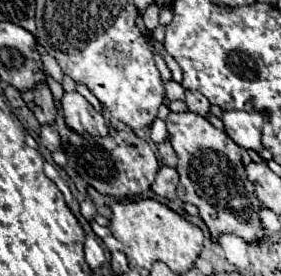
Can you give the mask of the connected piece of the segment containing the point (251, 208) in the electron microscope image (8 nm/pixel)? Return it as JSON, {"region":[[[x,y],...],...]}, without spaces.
{"region":[[[171,112],[167,116],[167,132],[169,142],[179,158],[179,200],[199,208],[199,216],[207,224],[213,240],[219,240],[221,234],[233,234],[245,242],[259,242],[265,234],[259,218],[259,210],[263,206],[255,196],[253,182],[247,178],[241,162],[241,148],[235,146],[225,132],[213,128],[207,118],[193,112]]]}

